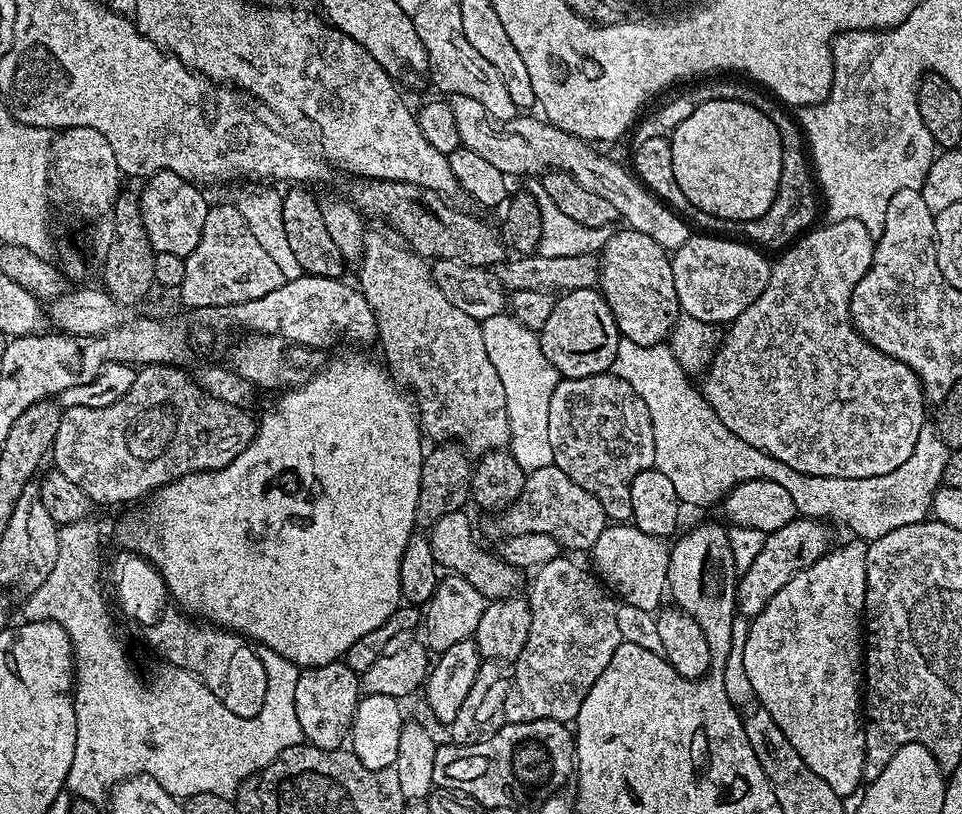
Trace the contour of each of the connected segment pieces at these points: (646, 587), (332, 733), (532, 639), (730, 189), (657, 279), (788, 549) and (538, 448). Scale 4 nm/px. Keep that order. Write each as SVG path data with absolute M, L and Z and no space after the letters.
M630 522L607 525L590 549L591 569L599 581L623 603L655 613L667 591L670 548L665 539L645 534Z
M335 660L303 669L294 690L294 710L298 714L298 726L302 726L304 740L315 748L339 749L343 745L340 743L349 739L361 695L361 677L347 662Z
M561 554L535 571L528 593L530 633L522 654L512 666L512 694L504 707L507 723L573 723L590 688L623 643L618 629L617 601L585 570Z
M711 100L698 106L670 139L674 178L693 209L729 222L753 220L770 210L780 185L782 146L766 114L746 102Z
M627 226L613 231L599 253L600 281L598 291L606 298L623 339L638 342L638 346L663 344L671 337L672 327L682 311L674 288L672 257L650 234L642 234Z
M797 518L786 523L781 529L767 533L760 544L760 549L752 556L748 569L739 573L736 584L736 606L738 612L749 618L762 614L766 610L766 602L790 582L802 570L814 566L827 552L833 551L832 532L829 525L822 520L811 518Z
M501 314L494 318L486 318L480 325L482 339L486 341L486 355L502 382L502 390L506 392L504 405L508 415L508 439L510 451L514 462L522 466L525 473L534 470L542 470L542 466L554 464L554 450L550 450L550 394L554 394L554 386L558 386L561 374L557 368L549 362L546 354L542 354L540 337L531 332L526 326L522 326L511 314Z

